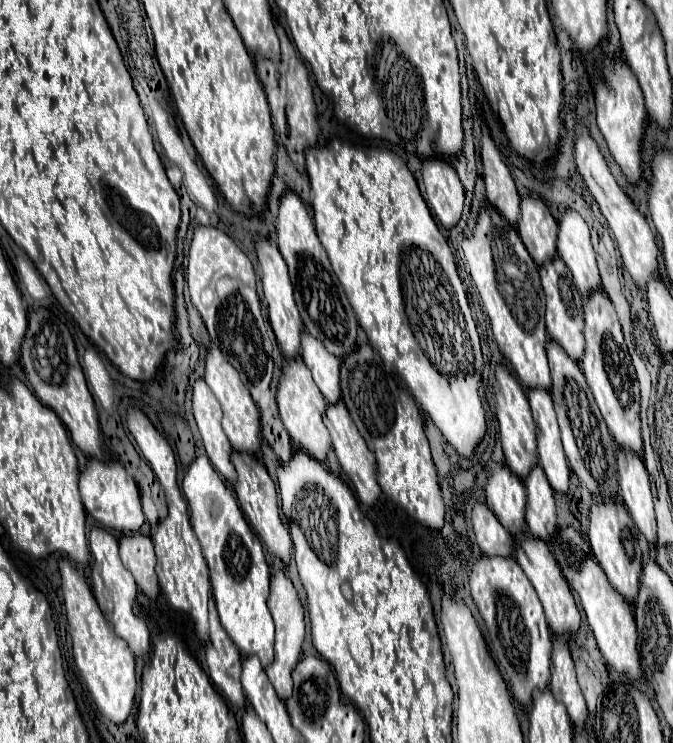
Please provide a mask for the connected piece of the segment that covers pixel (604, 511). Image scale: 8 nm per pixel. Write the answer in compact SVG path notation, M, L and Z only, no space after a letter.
M605 501L605 503L597 503L591 507L591 515L589 515L589 543L593 549L595 559L599 561L599 565L603 567L609 583L631 603L637 597L639 591L639 579L641 579L641 557L637 555L637 559L629 559L621 541L621 527L619 527L619 519L617 519L617 507L613 501Z

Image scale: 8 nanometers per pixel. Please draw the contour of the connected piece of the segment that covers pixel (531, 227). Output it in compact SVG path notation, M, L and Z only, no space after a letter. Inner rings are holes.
M525 197L521 201L521 219L517 223L521 241L535 263L543 263L557 255L557 221L549 207L539 197Z

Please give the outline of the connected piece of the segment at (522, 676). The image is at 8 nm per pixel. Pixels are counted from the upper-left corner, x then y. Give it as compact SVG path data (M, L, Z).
M483 555L469 573L473 601L489 629L489 649L509 683L513 697L523 705L531 705L531 693L549 685L549 657L551 657L551 629L545 621L537 591L529 587L529 579L513 557Z

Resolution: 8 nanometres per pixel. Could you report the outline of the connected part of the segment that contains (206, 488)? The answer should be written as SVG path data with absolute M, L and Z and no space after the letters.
M201 455L191 463L183 479L181 491L189 503L191 525L197 533L197 539L209 565L213 597L217 603L221 625L225 627L233 643L239 647L241 655L257 655L263 667L267 667L273 661L273 653L267 655L263 651L273 651L275 627L267 609L271 573L265 561L263 545L251 531L235 497L215 473L207 455Z

